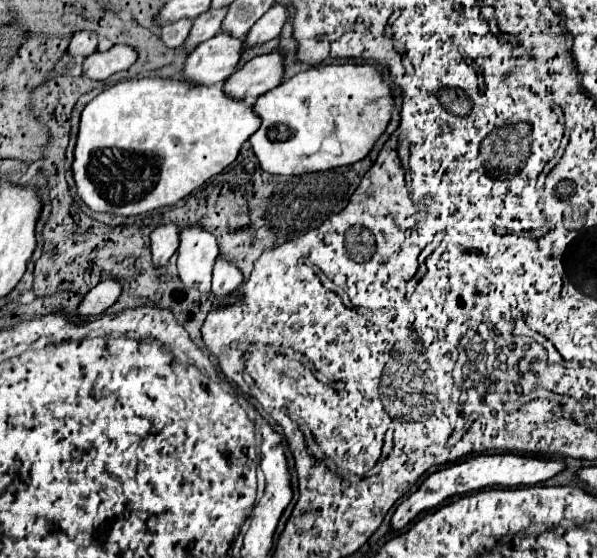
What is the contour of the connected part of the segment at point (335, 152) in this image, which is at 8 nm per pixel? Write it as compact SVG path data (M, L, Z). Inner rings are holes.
M341 62L313 66L259 96L259 100L255 102L255 112L261 116L263 124L249 138L249 142L261 162L261 168L269 174L299 176L307 172L331 170L337 166L349 166L363 160L373 150L375 142L381 138L391 122L393 106L395 100L389 82L385 82L381 72L371 64Z

